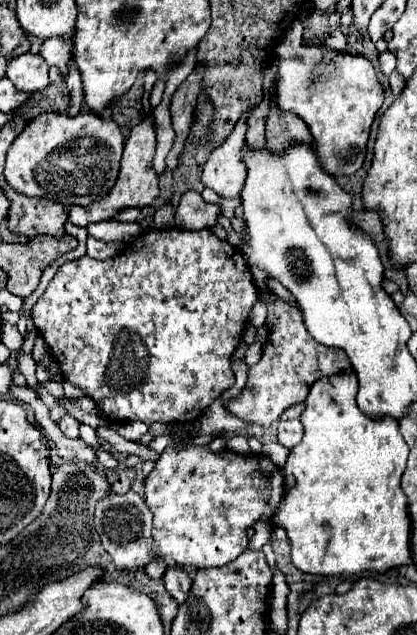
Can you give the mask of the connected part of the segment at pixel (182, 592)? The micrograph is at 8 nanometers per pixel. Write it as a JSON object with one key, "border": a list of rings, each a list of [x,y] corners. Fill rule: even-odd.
{"border":[[[168,566],[166,574],[164,574],[164,586],[178,604],[184,604],[186,596],[190,594],[190,588],[192,588],[192,578],[180,566]]]}

